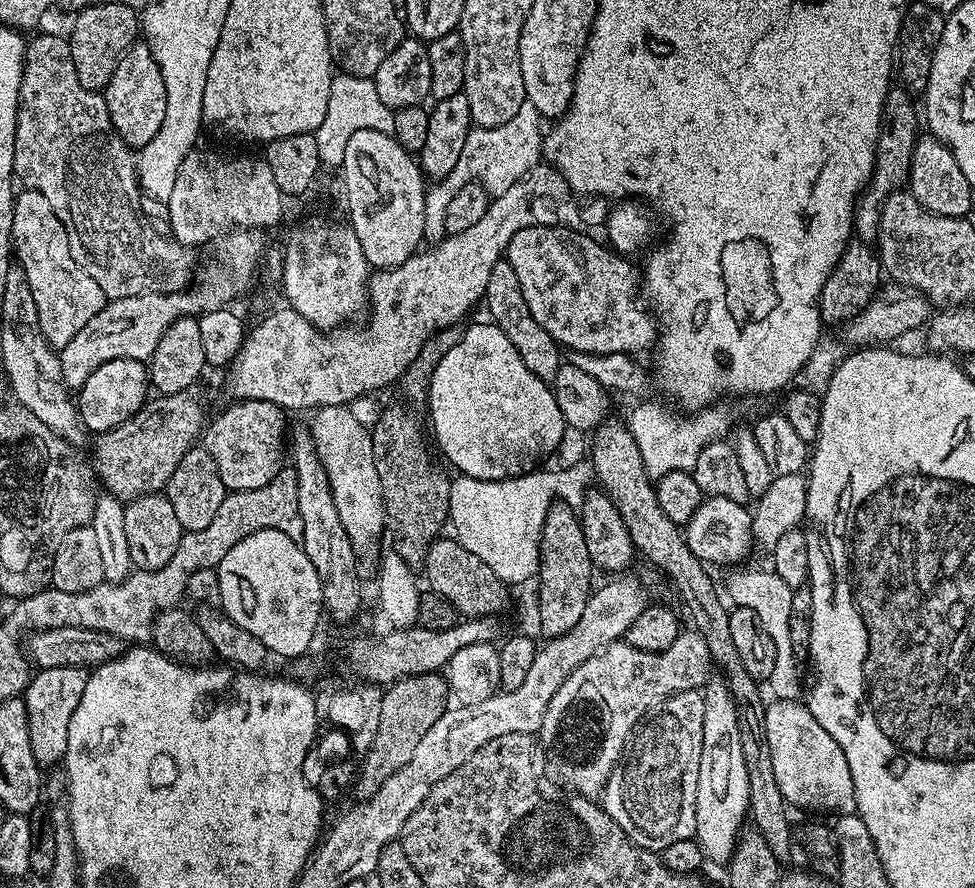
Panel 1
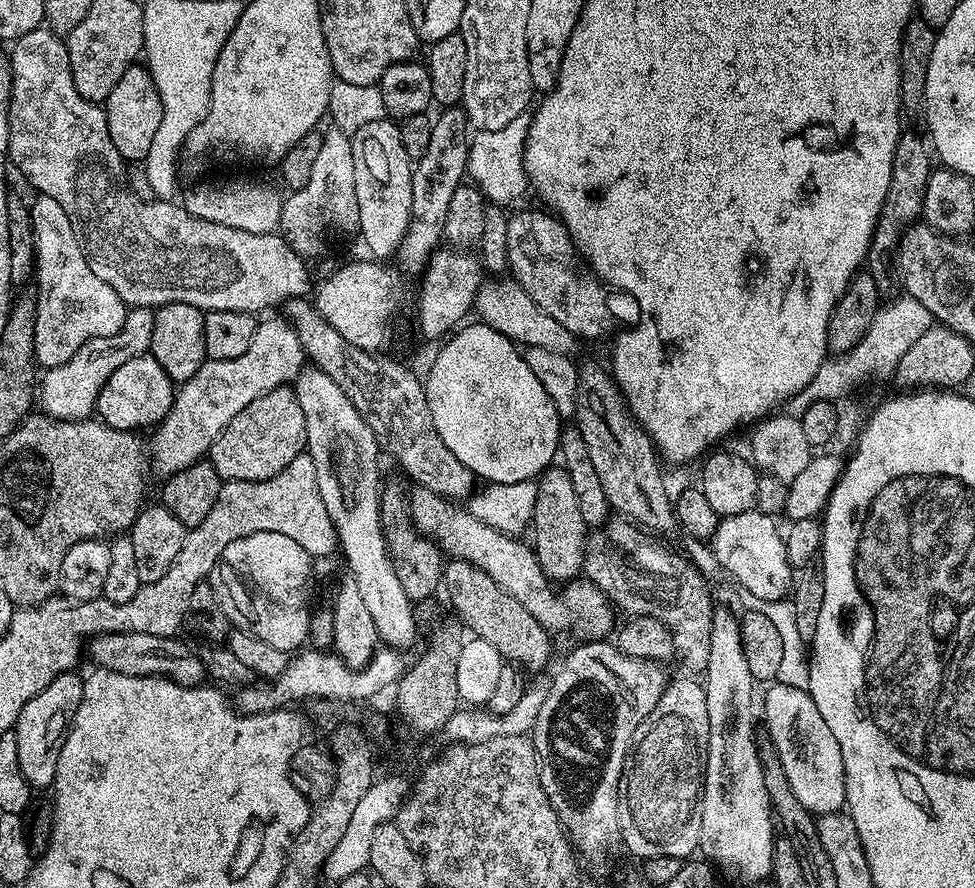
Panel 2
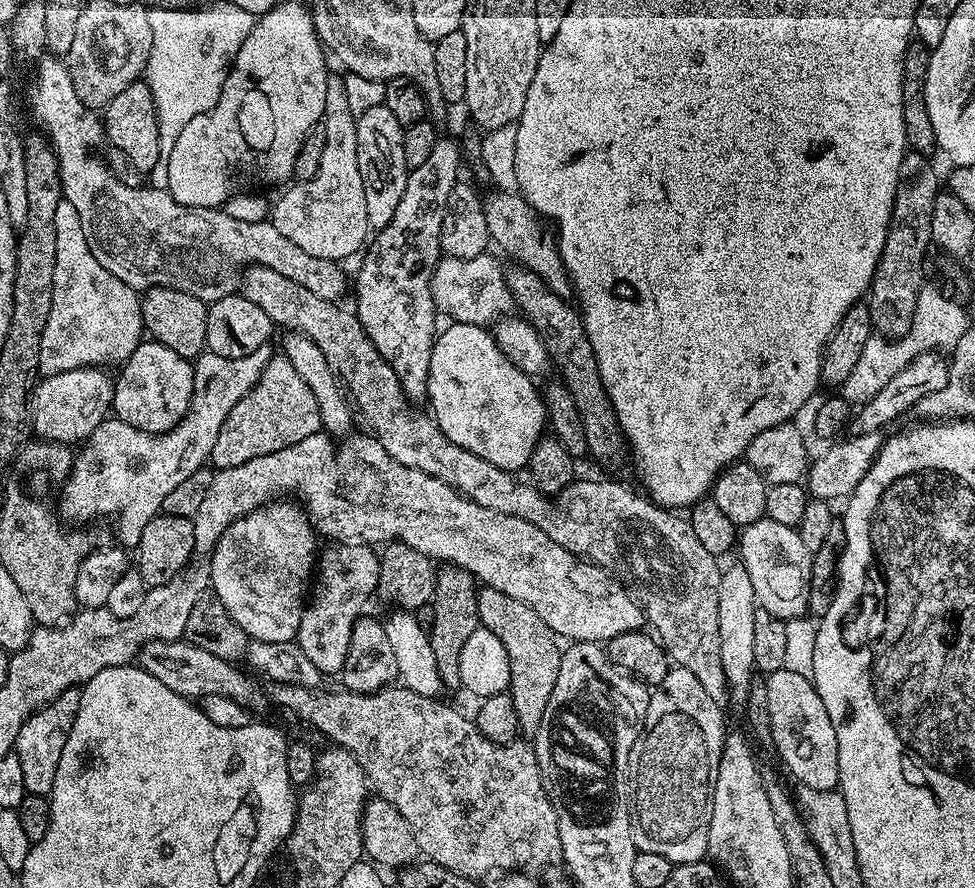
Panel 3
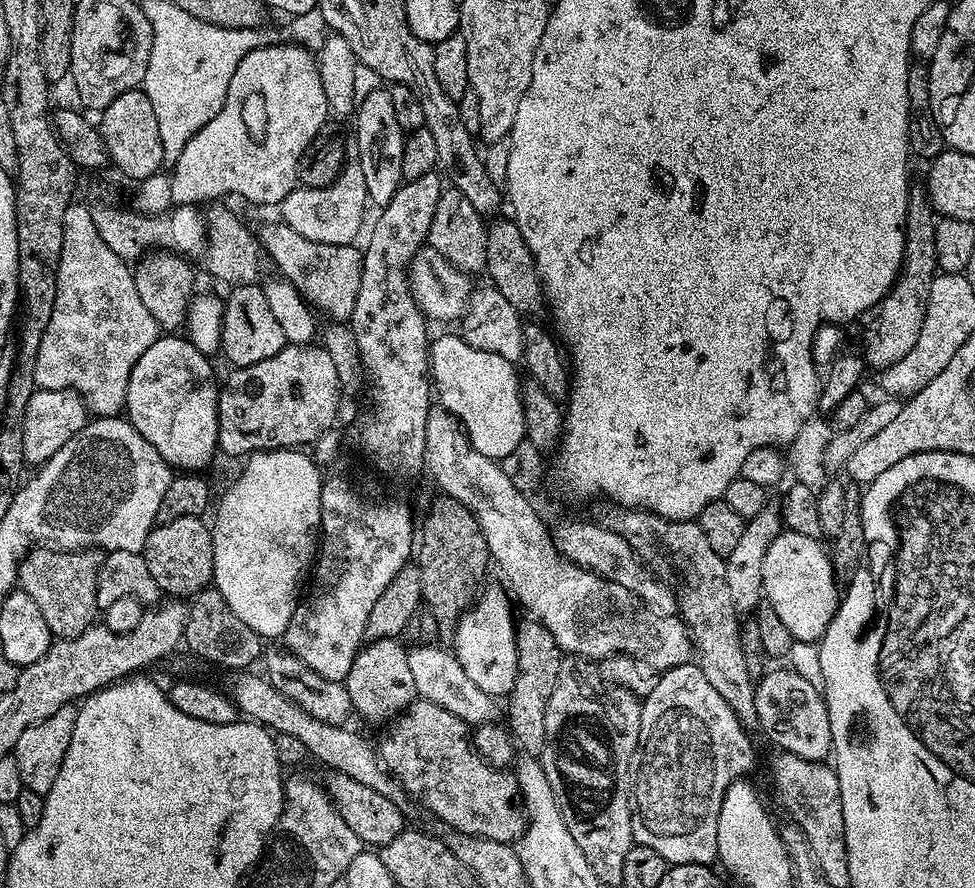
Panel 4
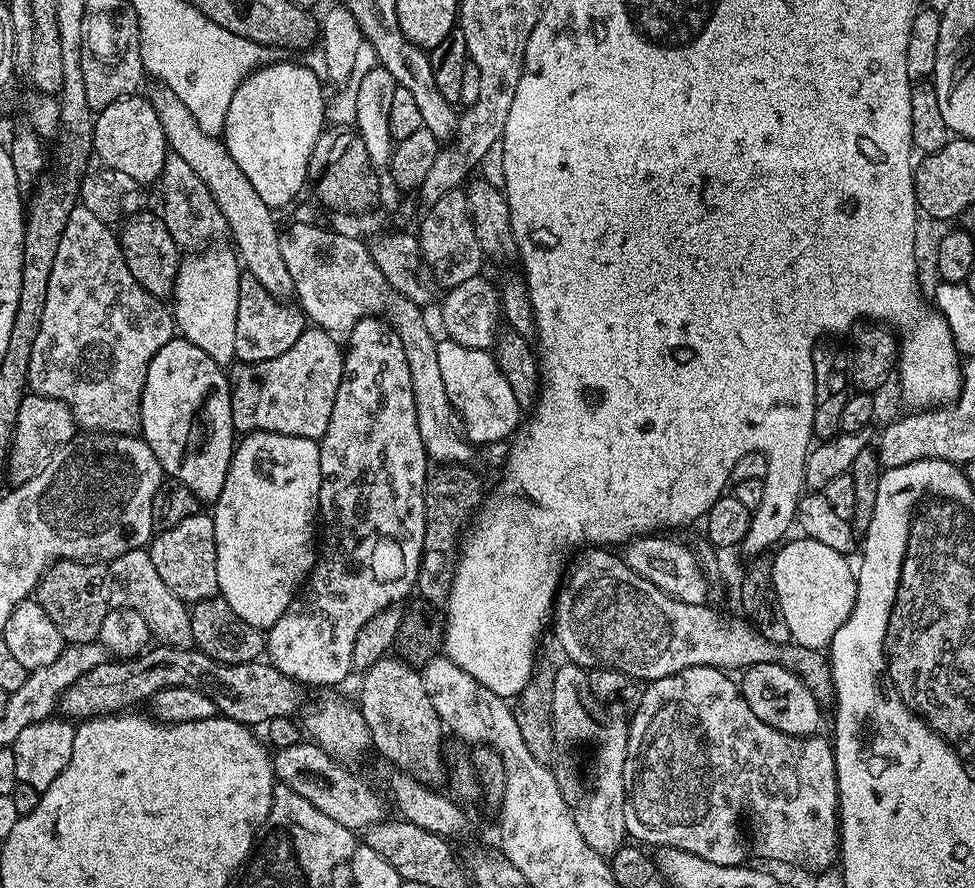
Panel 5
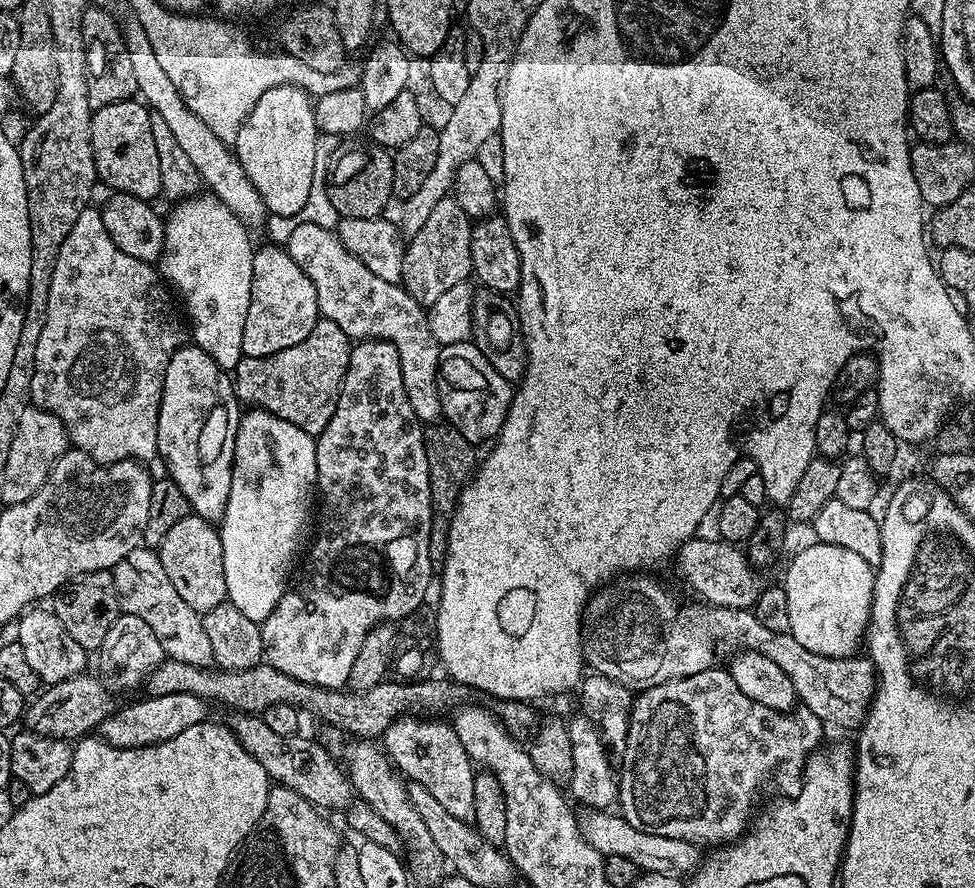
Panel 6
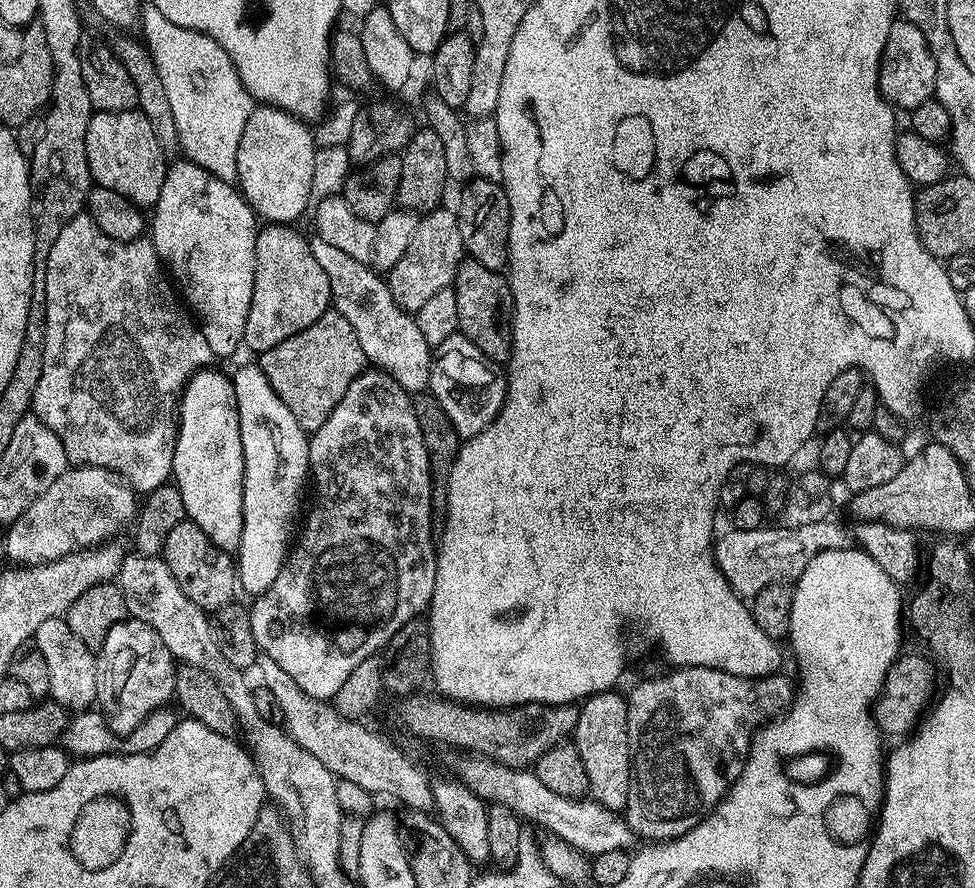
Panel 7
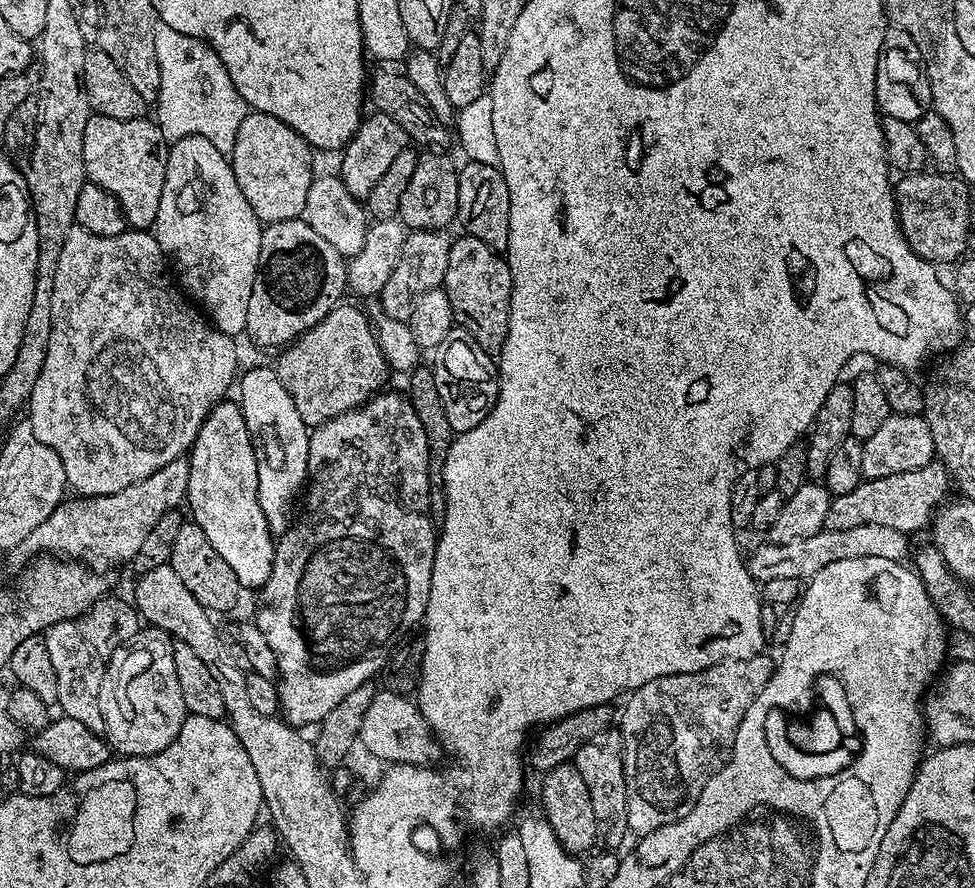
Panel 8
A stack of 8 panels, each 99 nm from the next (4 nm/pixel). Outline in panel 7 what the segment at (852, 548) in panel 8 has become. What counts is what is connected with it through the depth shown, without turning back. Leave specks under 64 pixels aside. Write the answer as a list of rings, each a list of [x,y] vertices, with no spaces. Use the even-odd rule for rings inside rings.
[[[829,518],[822,522],[813,522],[811,526],[798,526],[797,528],[785,528],[777,526],[765,526],[758,530],[738,530],[732,528],[728,530],[725,536],[717,535],[714,540],[714,555],[716,564],[720,567],[720,573],[726,578],[726,582],[730,582],[730,586],[741,598],[751,598],[758,594],[758,590],[762,590],[771,584],[783,584],[785,582],[795,582],[802,574],[802,570],[806,570],[806,566],[810,566],[810,558],[814,558],[820,552],[826,550],[842,550],[849,547],[850,532],[843,528],[840,524],[835,524],[835,519]]]

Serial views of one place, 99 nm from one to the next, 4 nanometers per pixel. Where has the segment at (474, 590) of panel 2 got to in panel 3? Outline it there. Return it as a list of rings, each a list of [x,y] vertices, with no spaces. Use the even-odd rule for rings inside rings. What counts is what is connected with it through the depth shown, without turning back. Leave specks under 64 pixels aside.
[[[487,586],[481,587],[476,601],[481,625],[489,628],[500,639],[502,646],[506,646],[506,658],[510,658],[510,682],[507,693],[514,702],[514,714],[518,714],[518,726],[521,733],[528,738],[535,737],[538,726],[542,726],[542,714],[546,714],[550,694],[554,694],[554,682],[558,682],[561,641],[556,633],[550,630],[550,626],[546,626],[546,622],[542,622],[542,618],[538,618],[534,610],[530,610],[530,606],[518,602],[518,598],[510,598],[510,594],[502,594],[502,590],[494,590]]]

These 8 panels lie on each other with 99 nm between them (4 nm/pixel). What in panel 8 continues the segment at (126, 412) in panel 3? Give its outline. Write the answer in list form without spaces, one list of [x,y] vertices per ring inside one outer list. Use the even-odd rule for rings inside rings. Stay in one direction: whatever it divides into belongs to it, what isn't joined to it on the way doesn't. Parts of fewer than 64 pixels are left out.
[[[225,398],[219,404],[212,405],[212,409],[208,411],[208,417],[198,430],[187,462],[190,482],[186,508],[192,511],[191,519],[198,526],[202,526],[202,534],[210,538],[210,546],[214,546],[214,550],[222,554],[230,570],[234,570],[241,589],[263,588],[272,573],[272,559],[276,553],[276,546],[274,534],[268,529],[266,514],[262,514],[262,506],[258,502],[258,462],[254,454],[254,446],[246,430],[246,422],[240,412],[240,405],[235,399]]]

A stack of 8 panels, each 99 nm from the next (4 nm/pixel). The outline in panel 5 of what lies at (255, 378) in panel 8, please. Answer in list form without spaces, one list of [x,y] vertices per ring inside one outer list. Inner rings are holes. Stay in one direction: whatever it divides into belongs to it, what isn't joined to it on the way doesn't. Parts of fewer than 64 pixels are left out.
[[[250,432],[243,437],[244,440],[235,445],[232,453],[232,461],[228,467],[228,473],[226,474],[226,482],[222,486],[222,494],[214,502],[214,508],[216,512],[211,513],[212,521],[214,522],[214,538],[216,539],[216,549],[218,550],[218,586],[220,587],[219,595],[224,597],[226,602],[230,602],[230,610],[234,610],[234,614],[238,614],[238,618],[242,618],[242,622],[250,622],[250,626],[259,628],[261,630],[267,630],[274,626],[274,622],[278,622],[278,618],[282,618],[282,614],[290,606],[290,602],[295,600],[302,585],[307,581],[308,574],[316,564],[316,557],[318,555],[318,513],[320,510],[320,446],[317,441],[307,440],[306,438],[298,438],[297,436],[286,436],[284,434],[278,434],[277,432]]]

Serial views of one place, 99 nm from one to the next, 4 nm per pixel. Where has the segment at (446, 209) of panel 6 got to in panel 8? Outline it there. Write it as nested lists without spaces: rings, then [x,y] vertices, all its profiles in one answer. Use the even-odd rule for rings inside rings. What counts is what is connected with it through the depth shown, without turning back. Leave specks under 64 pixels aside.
[[[412,230],[404,237],[402,254],[398,254],[398,266],[394,266],[394,274],[382,286],[378,303],[381,304],[383,315],[395,320],[407,321],[412,312],[414,302],[426,290],[434,290],[444,283],[446,262],[450,262],[450,246],[453,237],[444,230]]]

